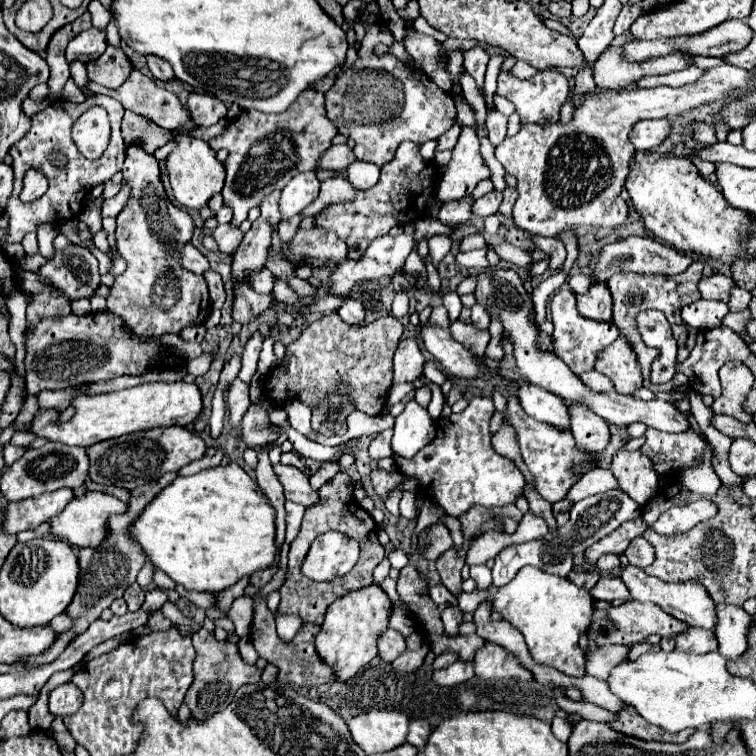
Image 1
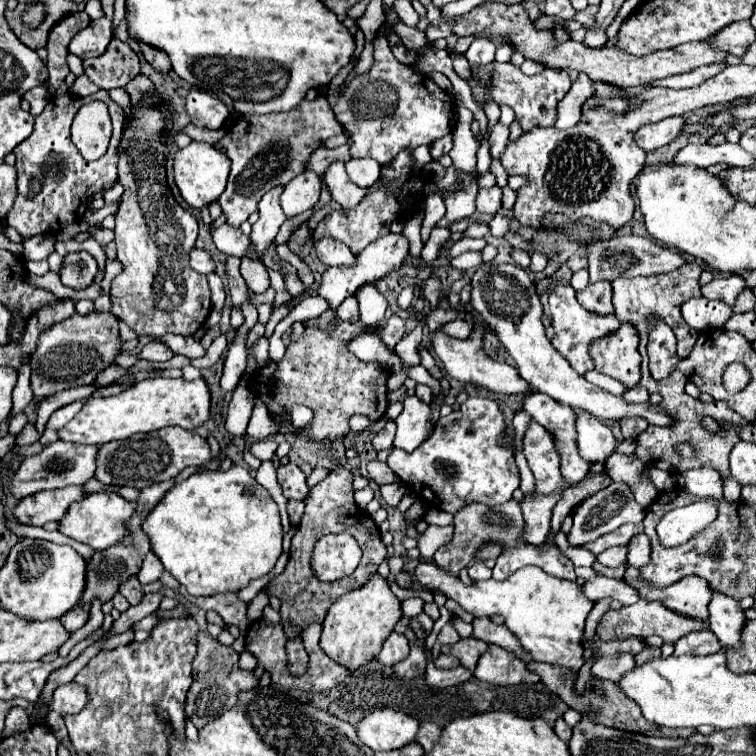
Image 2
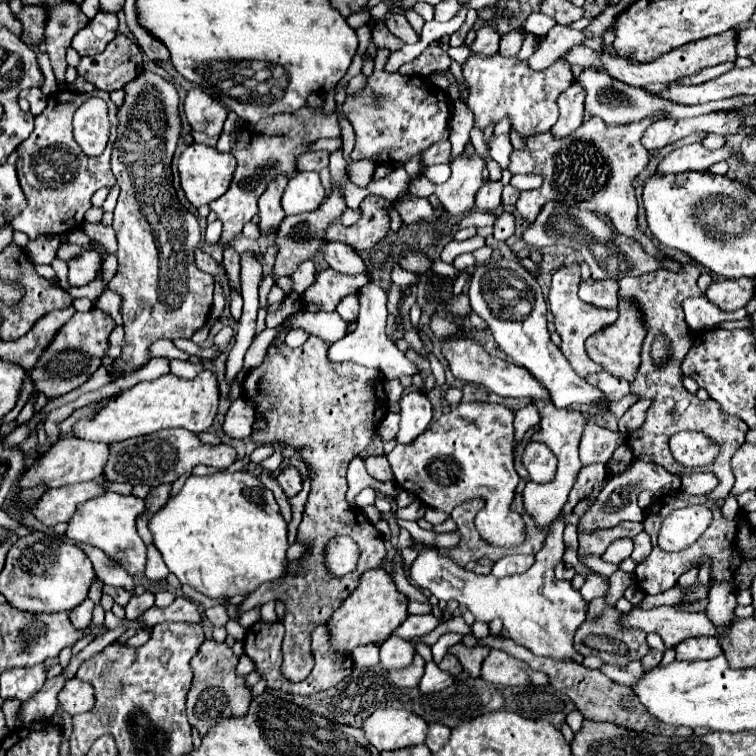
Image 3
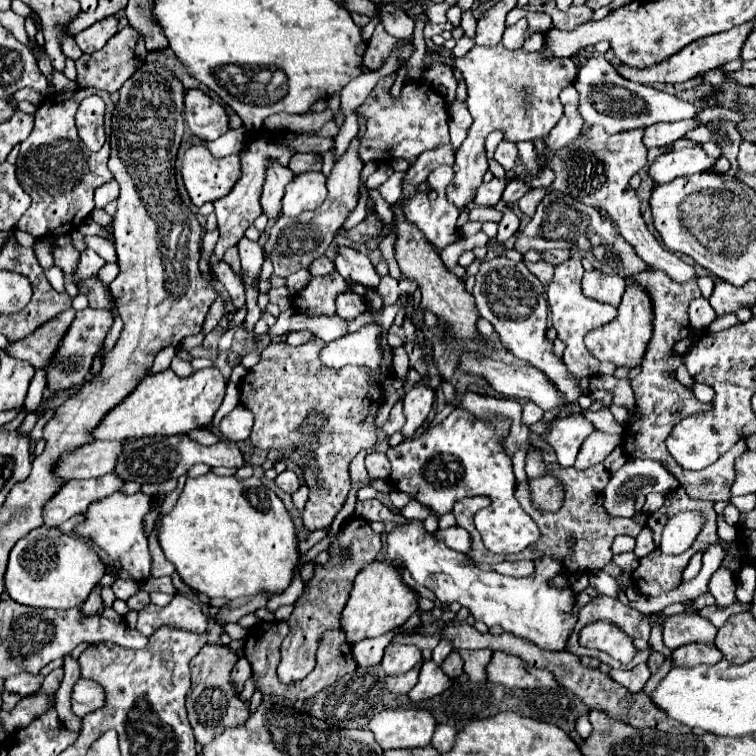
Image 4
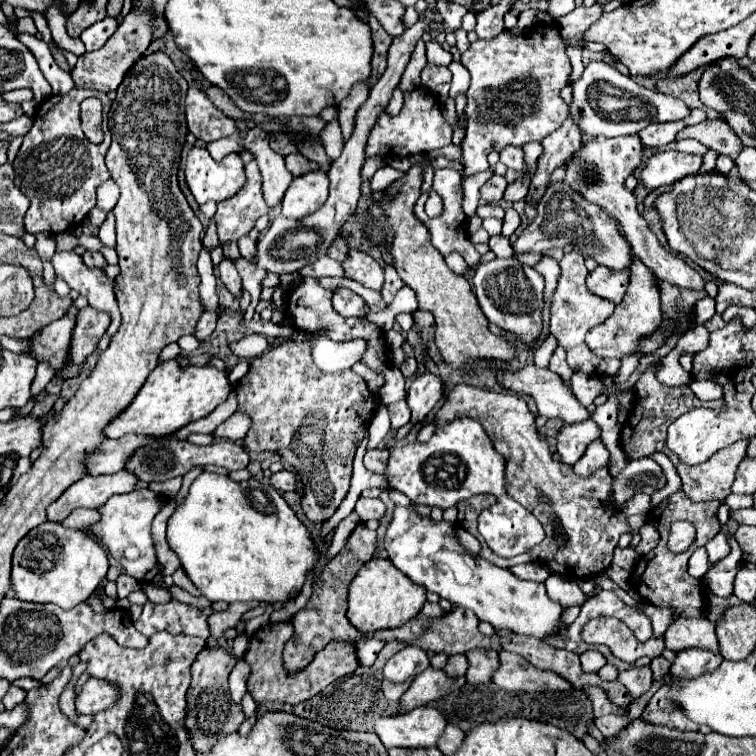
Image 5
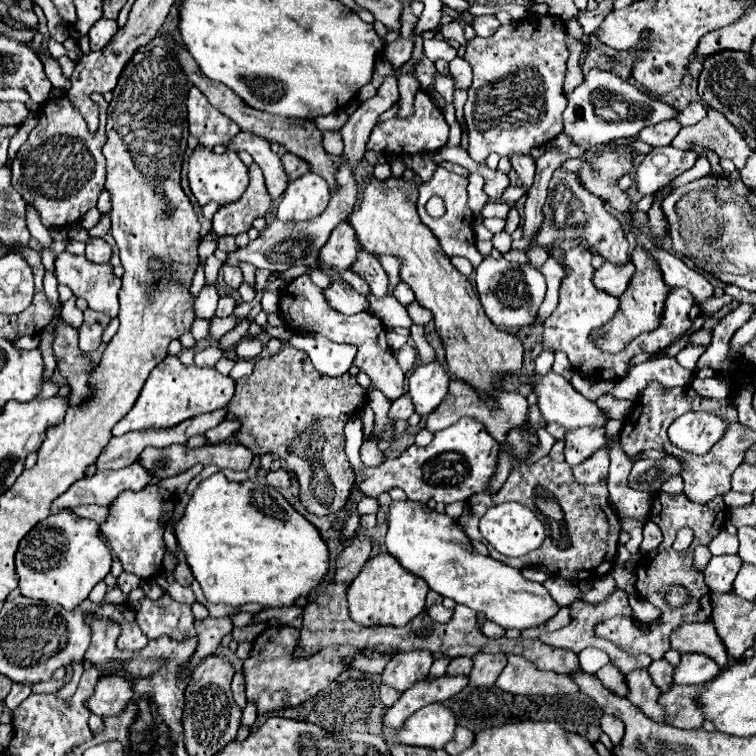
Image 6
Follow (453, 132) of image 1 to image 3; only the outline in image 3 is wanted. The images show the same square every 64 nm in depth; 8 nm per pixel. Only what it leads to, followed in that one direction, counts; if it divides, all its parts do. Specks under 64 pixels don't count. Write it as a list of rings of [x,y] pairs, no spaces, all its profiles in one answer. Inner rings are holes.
[[[448,140],[436,142],[434,146],[430,146],[428,150],[422,152],[422,160],[420,160],[420,176],[424,174],[424,168],[434,166],[434,164],[450,164],[450,144]]]

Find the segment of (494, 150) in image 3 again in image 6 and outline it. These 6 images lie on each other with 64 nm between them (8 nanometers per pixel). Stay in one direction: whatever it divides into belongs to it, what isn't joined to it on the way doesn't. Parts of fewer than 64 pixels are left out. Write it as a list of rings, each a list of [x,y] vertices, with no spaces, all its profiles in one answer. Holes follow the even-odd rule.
[[[510,156],[510,162],[512,162],[512,168],[518,172],[518,178],[520,178],[522,186],[526,190],[530,190],[532,180],[534,180],[534,170],[536,170],[534,158],[532,156]]]

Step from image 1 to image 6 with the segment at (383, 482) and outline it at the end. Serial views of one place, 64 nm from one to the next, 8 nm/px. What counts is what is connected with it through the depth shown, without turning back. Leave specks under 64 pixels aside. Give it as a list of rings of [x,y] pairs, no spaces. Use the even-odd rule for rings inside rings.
[[[364,438],[362,446],[360,446],[360,458],[366,466],[376,466],[382,462],[382,452],[378,450],[378,444],[374,438]]]

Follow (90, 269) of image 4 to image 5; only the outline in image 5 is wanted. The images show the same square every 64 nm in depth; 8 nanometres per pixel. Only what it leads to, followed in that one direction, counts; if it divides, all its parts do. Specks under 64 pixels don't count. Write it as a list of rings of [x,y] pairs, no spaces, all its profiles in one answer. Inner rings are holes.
[[[86,250],[82,258],[84,258],[84,262],[86,262],[88,266],[98,266],[98,268],[104,268],[104,266],[106,266],[106,258],[104,258],[104,254],[102,254],[102,252]]]

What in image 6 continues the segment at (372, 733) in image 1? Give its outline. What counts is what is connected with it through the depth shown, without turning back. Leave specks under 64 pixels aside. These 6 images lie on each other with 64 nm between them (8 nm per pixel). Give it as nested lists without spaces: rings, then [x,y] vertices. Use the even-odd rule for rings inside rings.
[[[428,704],[414,712],[400,732],[384,728],[390,742],[444,748],[456,734],[456,718],[446,704]]]

